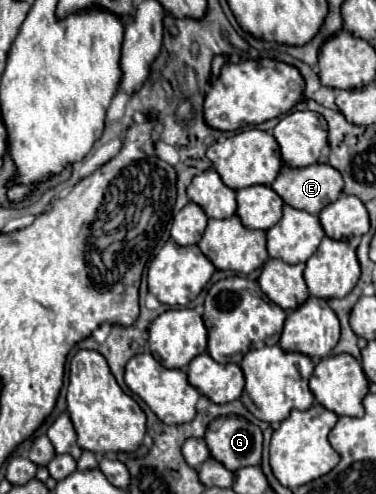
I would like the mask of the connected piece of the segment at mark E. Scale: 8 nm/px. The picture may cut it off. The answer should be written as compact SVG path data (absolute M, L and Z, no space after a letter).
M313 163L301 169L283 165L271 187L287 205L317 215L343 193L343 177L329 163Z

